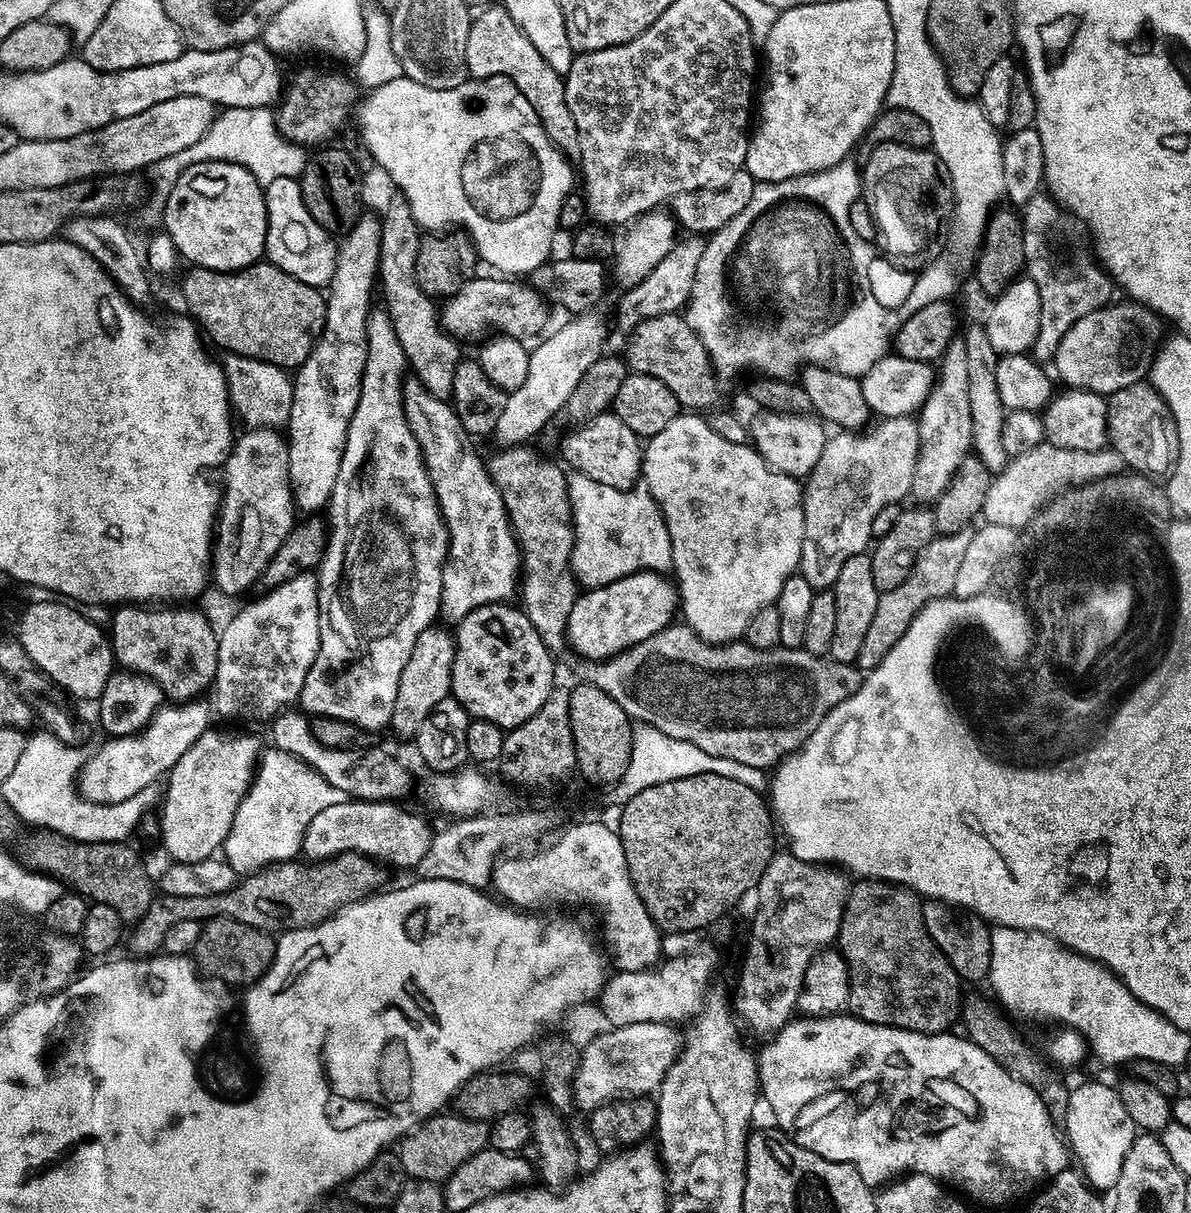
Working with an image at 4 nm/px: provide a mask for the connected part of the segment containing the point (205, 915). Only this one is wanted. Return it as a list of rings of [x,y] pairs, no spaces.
[[[344,852],[341,856],[333,856],[331,860],[297,862],[290,859],[283,863],[269,864],[259,872],[245,875],[229,892],[214,894],[212,897],[156,894],[153,895],[146,914],[142,914],[142,918],[131,925],[132,933],[127,933],[126,944],[128,942],[128,948],[132,951],[129,953],[133,957],[154,956],[163,949],[166,930],[170,930],[174,922],[203,922],[219,916],[228,916],[246,926],[265,930],[309,928],[320,924],[346,905],[375,893],[383,885],[380,884],[384,880],[380,868],[381,865],[377,861],[362,856],[359,852]]]

